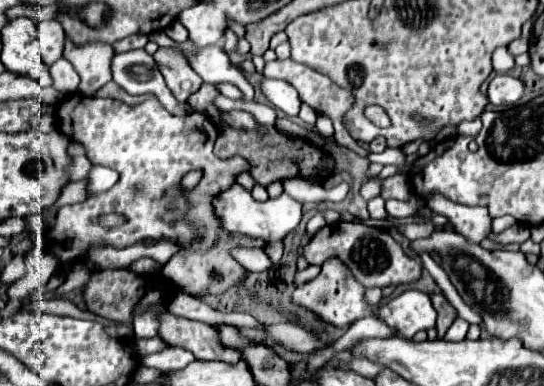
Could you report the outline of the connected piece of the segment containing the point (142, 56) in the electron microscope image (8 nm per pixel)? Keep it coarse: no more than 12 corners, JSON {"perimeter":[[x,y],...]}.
{"perimeter":[[145,49],[113,57],[113,81],[129,95],[153,93],[169,113],[177,103]]}

